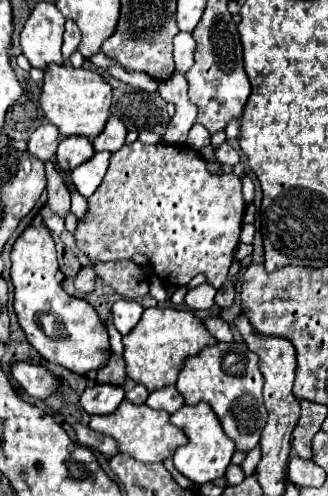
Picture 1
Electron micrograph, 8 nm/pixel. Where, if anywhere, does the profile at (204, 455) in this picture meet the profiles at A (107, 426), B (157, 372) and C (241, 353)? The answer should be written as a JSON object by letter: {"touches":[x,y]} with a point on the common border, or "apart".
{"A":{"touches":[181,431]},"B":"apart","C":{"touches":[217,419]}}

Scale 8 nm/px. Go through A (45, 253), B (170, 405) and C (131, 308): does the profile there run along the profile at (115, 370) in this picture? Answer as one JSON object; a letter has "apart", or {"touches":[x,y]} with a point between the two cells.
{"A":{"touches":[106,363]},"B":"apart","C":"apart"}

